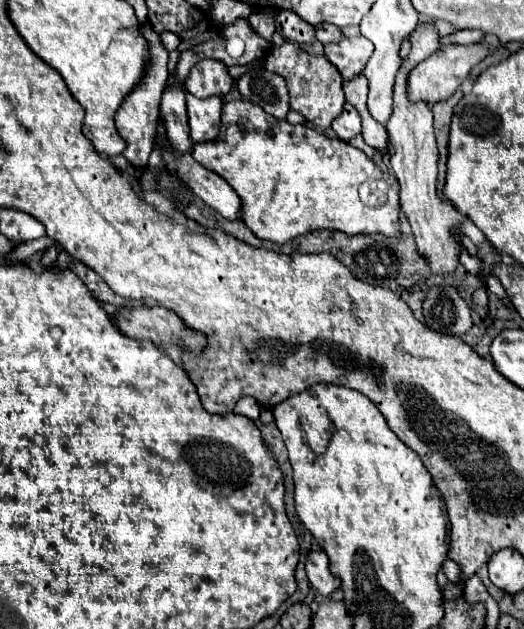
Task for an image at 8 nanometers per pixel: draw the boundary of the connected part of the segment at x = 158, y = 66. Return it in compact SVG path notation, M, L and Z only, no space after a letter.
M150 24L142 26L142 34L146 36L146 40L150 42L150 54L152 54L152 62L150 62L150 72L146 76L146 80L140 80L140 84L134 88L132 94L126 96L124 104L120 106L120 112L116 114L116 128L120 132L120 136L126 140L128 148L124 150L124 158L136 168L142 170L148 162L148 156L154 148L154 138L156 138L156 122L158 122L158 112L160 112L160 98L168 80L168 70L166 70L166 62L168 62L168 50L160 44L158 34L152 30Z

